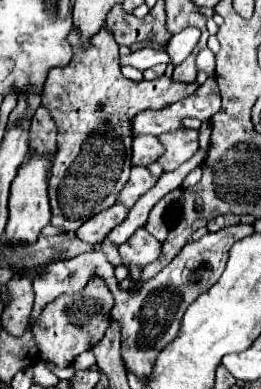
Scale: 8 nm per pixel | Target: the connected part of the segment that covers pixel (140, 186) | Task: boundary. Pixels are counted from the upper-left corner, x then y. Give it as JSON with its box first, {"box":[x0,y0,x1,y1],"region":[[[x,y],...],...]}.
{"box":[119,166,157,208],"region":[[[133,166],[131,170],[131,178],[125,184],[125,188],[119,194],[119,202],[125,204],[127,208],[133,208],[135,202],[139,200],[139,196],[143,196],[147,190],[151,190],[157,184],[157,176],[153,176],[145,166]]]}

